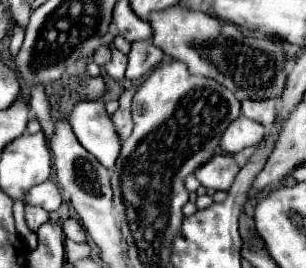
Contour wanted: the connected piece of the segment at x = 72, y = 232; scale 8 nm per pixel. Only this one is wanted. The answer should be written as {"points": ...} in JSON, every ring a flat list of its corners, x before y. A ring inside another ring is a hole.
{"points":[[67,218,63,222,63,232,65,232,65,238,69,238,73,242,85,242,85,230,75,218]]}

